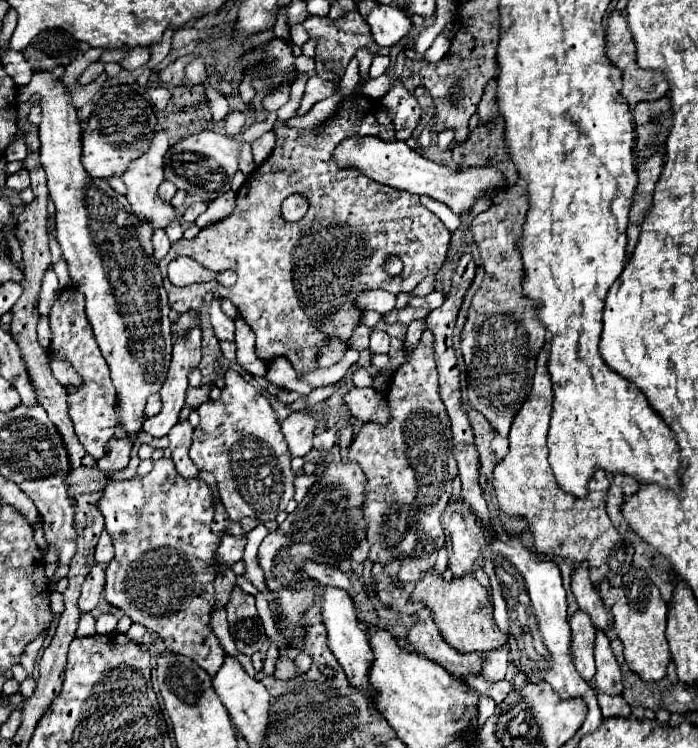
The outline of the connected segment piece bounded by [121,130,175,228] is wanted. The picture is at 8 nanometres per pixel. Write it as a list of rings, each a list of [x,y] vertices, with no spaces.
[[[165,130],[155,132],[149,150],[145,154],[141,154],[137,160],[133,160],[121,176],[121,180],[127,186],[127,200],[131,202],[131,208],[135,210],[135,216],[139,220],[151,222],[153,228],[165,228],[175,218],[175,208],[171,204],[165,204],[157,196],[157,188],[165,180],[165,176],[163,176],[163,156],[165,156],[167,148],[169,148],[169,134]]]

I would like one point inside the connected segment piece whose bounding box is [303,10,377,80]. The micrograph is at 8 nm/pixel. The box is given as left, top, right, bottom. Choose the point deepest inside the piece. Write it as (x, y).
(337, 40)

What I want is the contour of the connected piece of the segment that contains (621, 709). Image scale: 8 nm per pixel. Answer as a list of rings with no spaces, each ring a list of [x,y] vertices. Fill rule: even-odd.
[[[601,692],[597,694],[599,708],[603,712],[603,718],[631,718],[631,708],[623,700],[623,696],[603,696]]]

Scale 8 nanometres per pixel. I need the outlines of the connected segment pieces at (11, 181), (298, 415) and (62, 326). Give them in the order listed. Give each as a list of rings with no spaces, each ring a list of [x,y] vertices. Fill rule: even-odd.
[[[21,168],[19,172],[9,174],[9,176],[7,176],[7,186],[13,188],[13,190],[17,190],[17,192],[21,192],[23,188],[29,186],[29,172],[27,172],[25,168]]]
[[[293,412],[283,424],[283,434],[289,444],[291,456],[305,456],[313,448],[313,430],[317,426],[315,416],[305,412]]]
[[[67,288],[61,292],[57,302],[53,304],[49,312],[49,326],[51,326],[51,342],[49,342],[49,356],[69,362],[75,372],[81,376],[81,386],[69,386],[67,388],[67,404],[69,404],[69,416],[75,424],[75,434],[83,448],[95,458],[107,456],[105,446],[115,434],[115,426],[119,422],[119,416],[115,412],[115,388],[111,388],[109,368],[103,360],[99,346],[95,344],[91,326],[87,324],[87,318],[83,316],[83,294],[75,292],[75,288]]]

